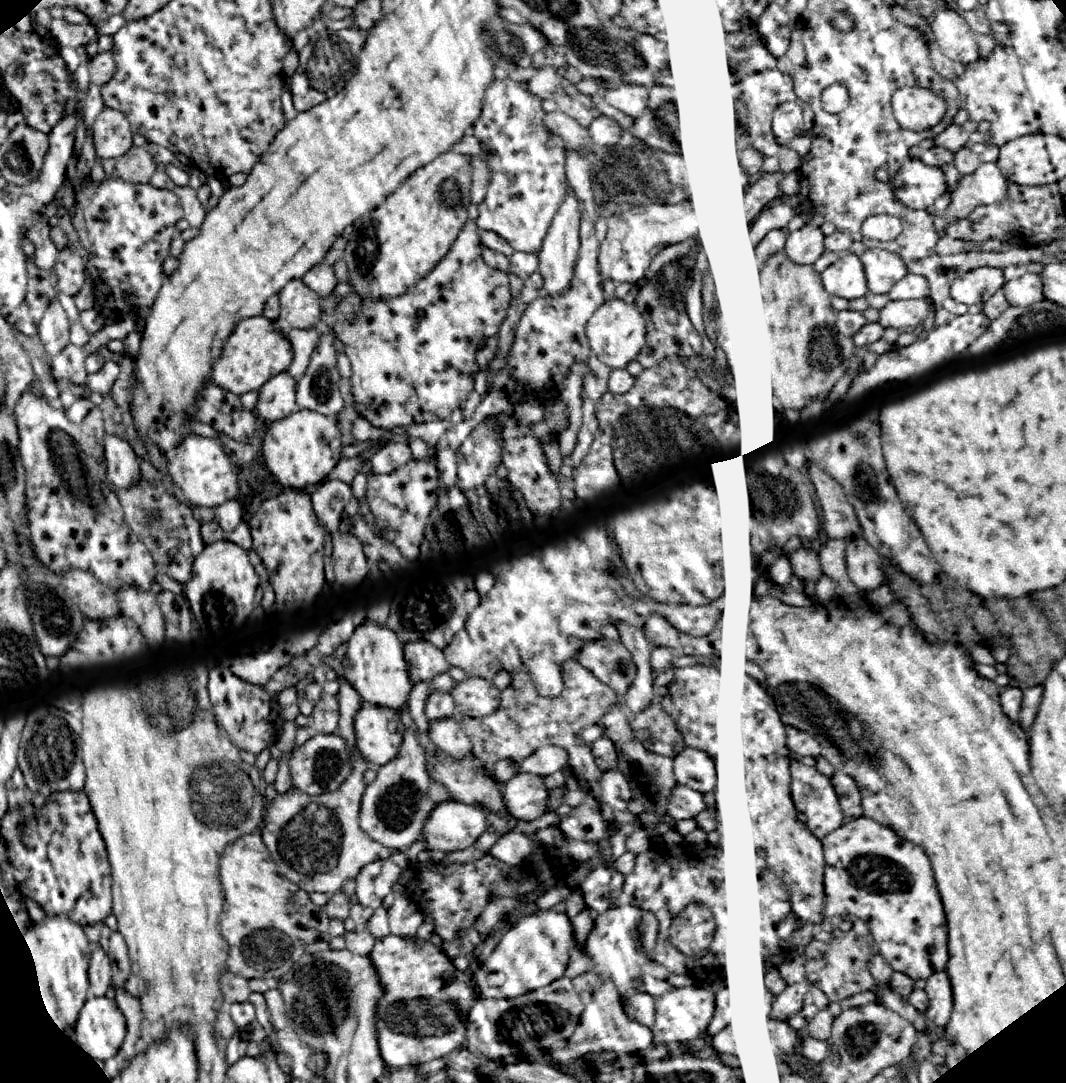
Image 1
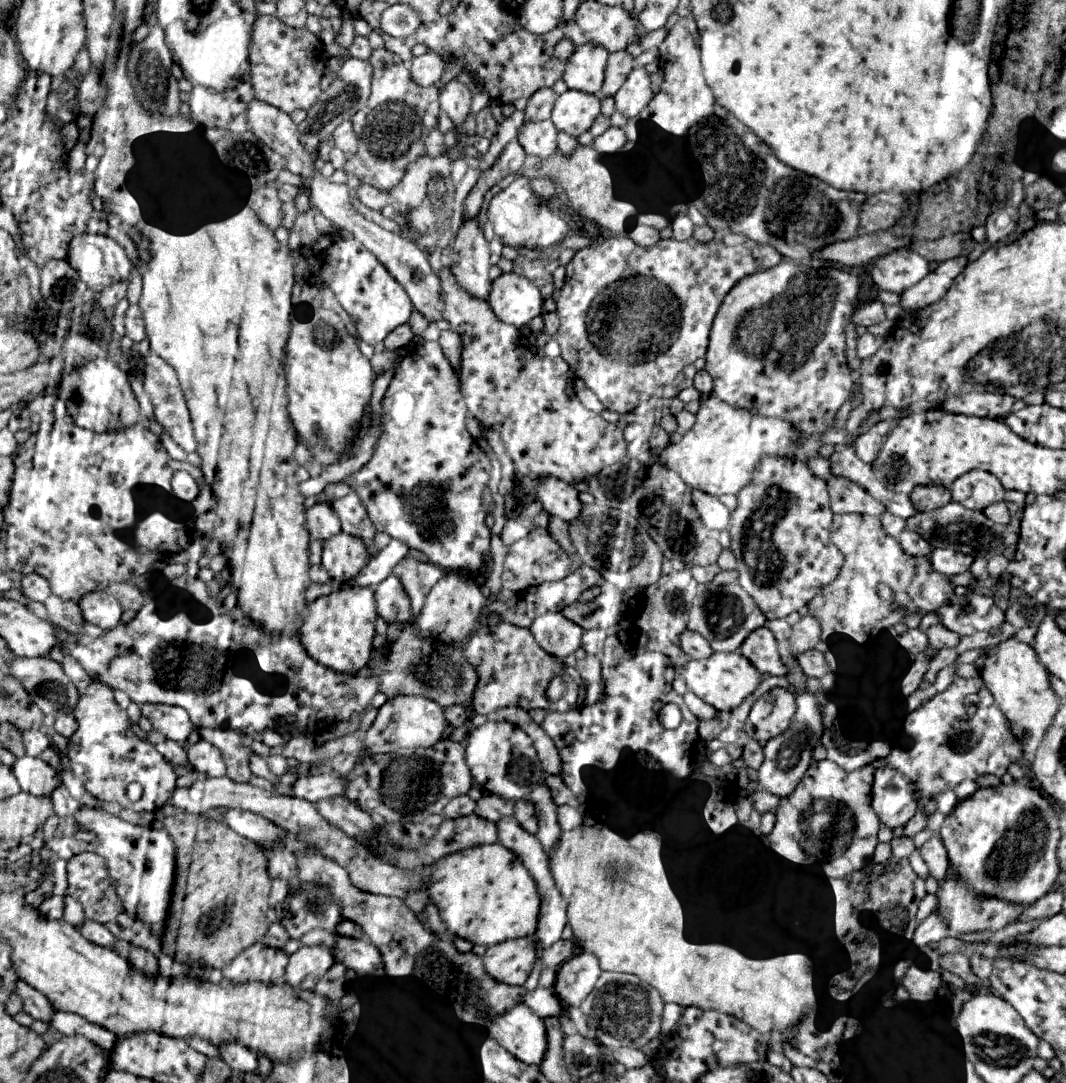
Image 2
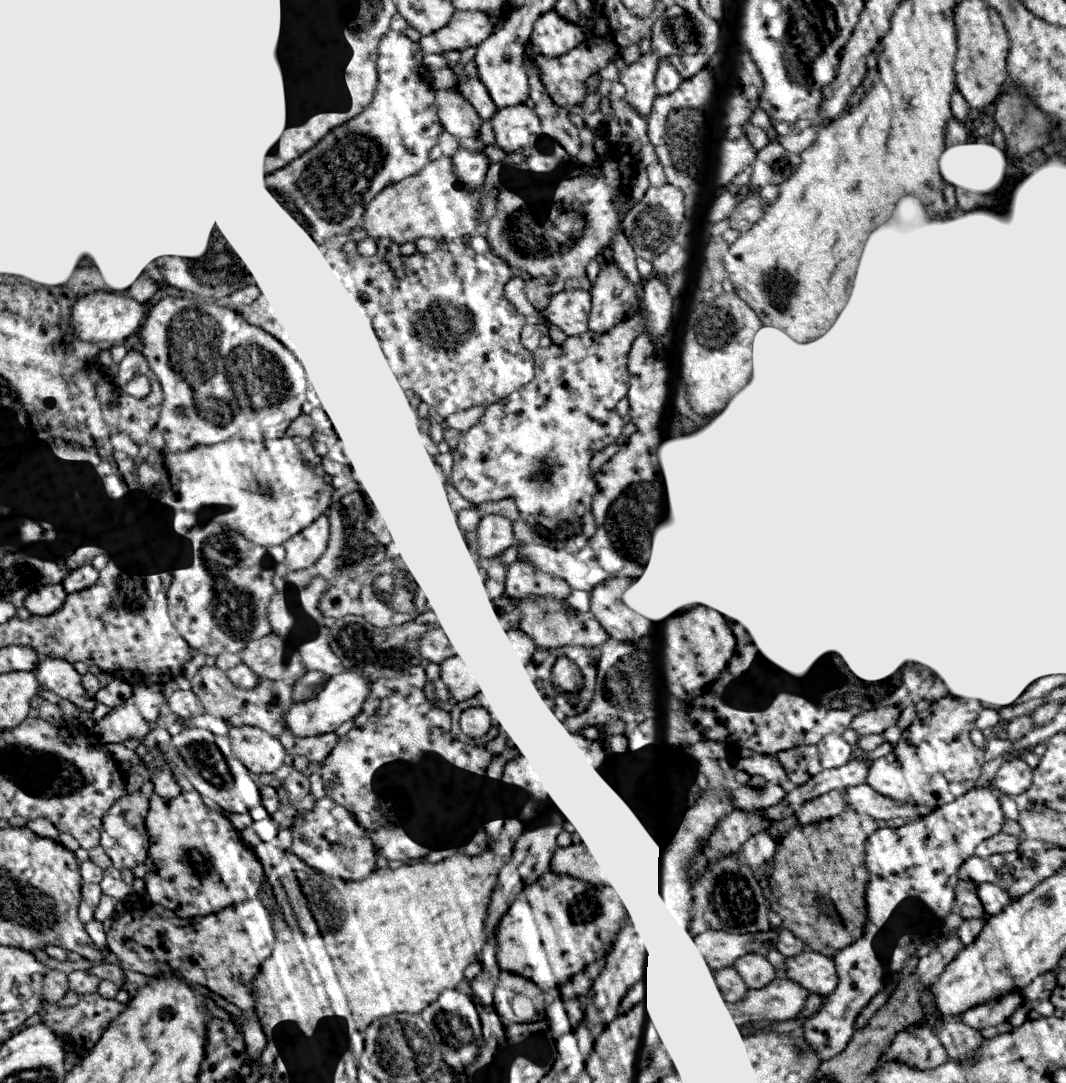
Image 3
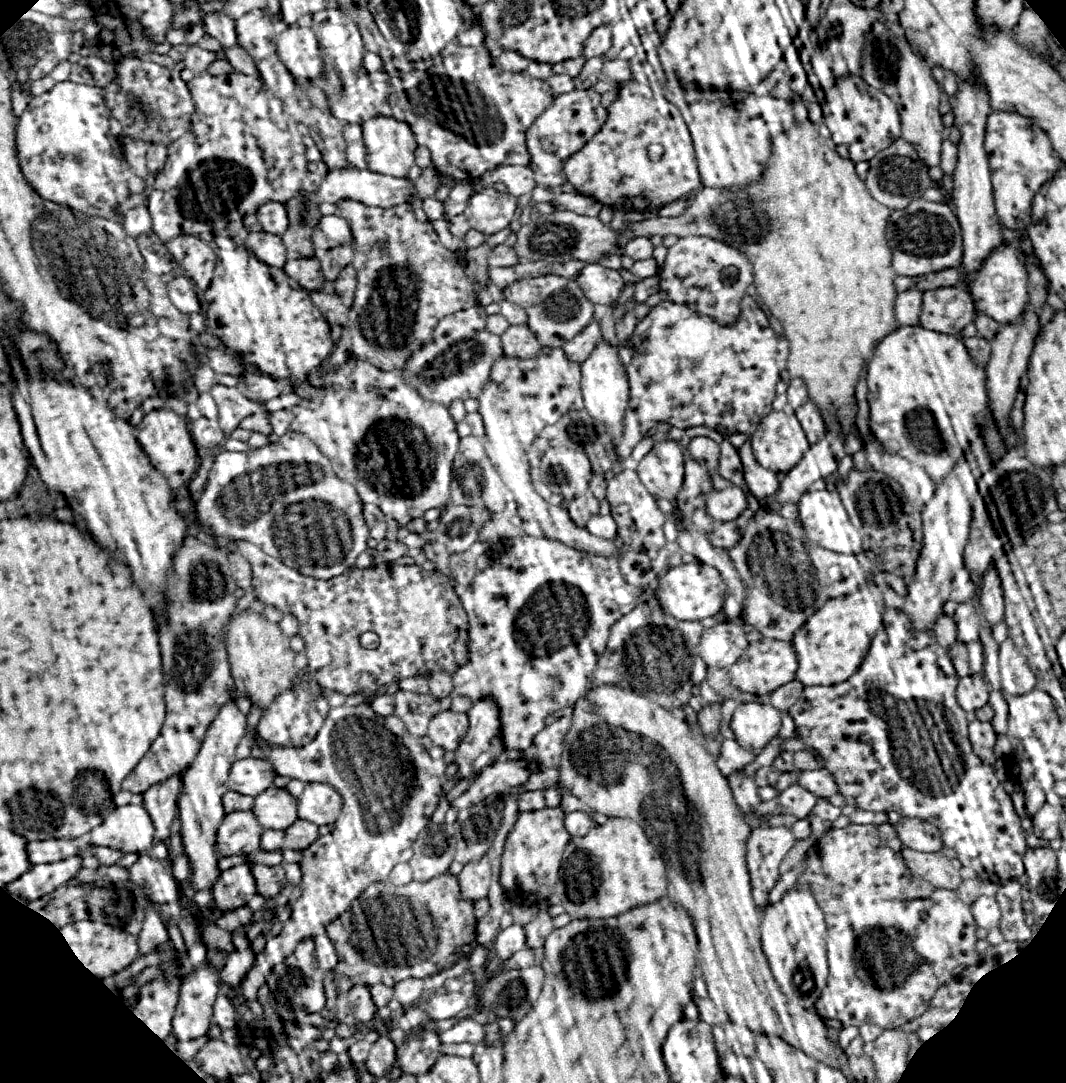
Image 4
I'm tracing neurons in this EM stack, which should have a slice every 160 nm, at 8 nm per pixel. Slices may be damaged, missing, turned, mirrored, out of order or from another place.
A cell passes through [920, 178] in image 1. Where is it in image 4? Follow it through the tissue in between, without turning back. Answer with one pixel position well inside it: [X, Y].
[233, 889]

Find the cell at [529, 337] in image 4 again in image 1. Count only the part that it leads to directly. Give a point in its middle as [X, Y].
[427, 605]

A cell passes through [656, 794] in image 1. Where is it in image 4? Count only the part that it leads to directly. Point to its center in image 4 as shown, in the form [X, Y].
[304, 215]

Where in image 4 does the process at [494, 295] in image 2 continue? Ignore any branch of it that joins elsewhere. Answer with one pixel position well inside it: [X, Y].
[447, 729]

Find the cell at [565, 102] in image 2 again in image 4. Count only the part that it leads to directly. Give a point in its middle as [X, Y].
[275, 808]

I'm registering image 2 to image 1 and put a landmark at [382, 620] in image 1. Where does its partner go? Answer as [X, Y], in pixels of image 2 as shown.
[706, 655]

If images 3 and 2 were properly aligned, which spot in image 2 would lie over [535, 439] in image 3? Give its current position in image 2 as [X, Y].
[541, 434]

